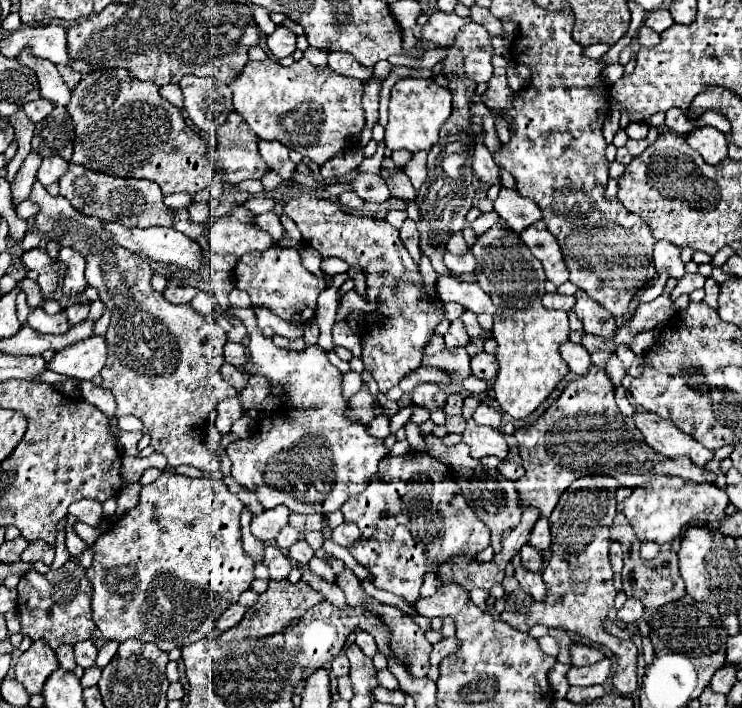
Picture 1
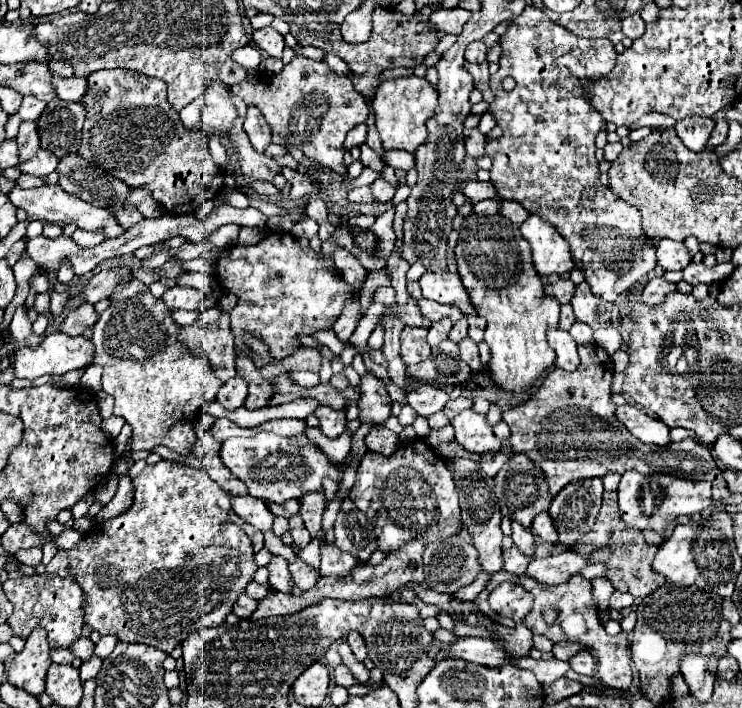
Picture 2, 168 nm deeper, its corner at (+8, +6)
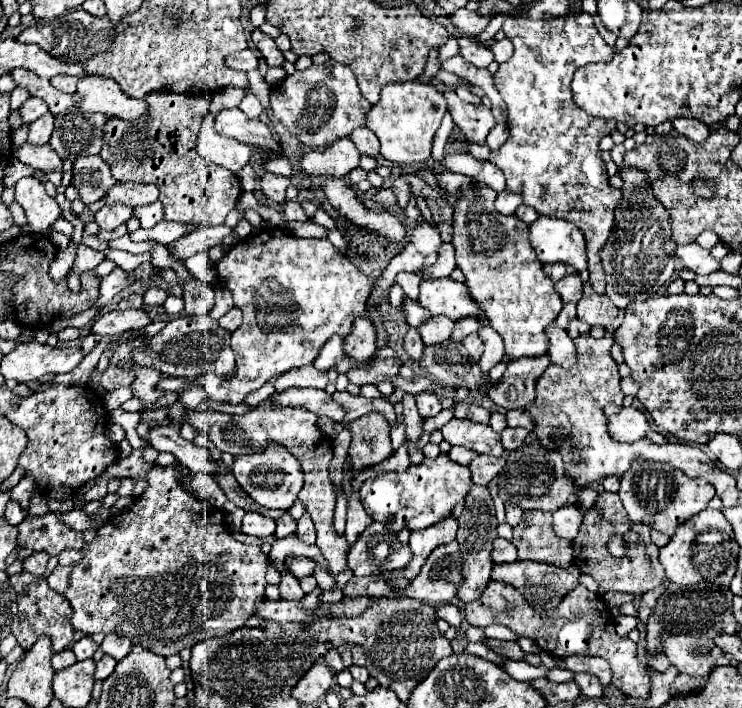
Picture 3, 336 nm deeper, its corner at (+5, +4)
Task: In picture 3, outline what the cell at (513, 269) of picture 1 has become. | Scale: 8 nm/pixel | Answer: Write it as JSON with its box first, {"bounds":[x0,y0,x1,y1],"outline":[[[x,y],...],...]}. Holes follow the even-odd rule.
{"bounds":[453,182,563,358],"outline":[[[475,182],[475,188],[461,196],[455,206],[455,220],[453,220],[453,244],[457,252],[457,266],[465,274],[465,284],[469,288],[471,298],[475,304],[485,310],[487,324],[505,340],[505,358],[535,358],[543,356],[549,350],[549,340],[545,328],[557,318],[563,308],[561,296],[555,292],[553,282],[545,276],[543,266],[535,260],[535,252],[529,244],[529,228],[517,220],[515,216],[505,216],[495,212],[493,206],[495,192],[487,188],[483,182]]]}

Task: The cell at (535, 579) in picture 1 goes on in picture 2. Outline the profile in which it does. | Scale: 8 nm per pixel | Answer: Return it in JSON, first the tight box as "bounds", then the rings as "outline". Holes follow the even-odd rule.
{"bounds":[504,544,530,574],"outline":[[[514,544],[508,550],[504,550],[504,570],[506,572],[510,572],[510,574],[524,574],[528,562],[530,562],[530,558],[524,556]]]}

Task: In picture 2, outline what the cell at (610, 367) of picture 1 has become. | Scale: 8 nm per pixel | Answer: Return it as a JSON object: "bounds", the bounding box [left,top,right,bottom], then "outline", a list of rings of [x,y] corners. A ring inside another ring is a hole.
{"bounds":[570,282,612,330],"outline":[[[586,282],[576,288],[570,304],[574,308],[576,320],[588,324],[592,330],[610,324],[610,308],[612,308],[612,304],[604,302],[598,296],[594,296]]]}

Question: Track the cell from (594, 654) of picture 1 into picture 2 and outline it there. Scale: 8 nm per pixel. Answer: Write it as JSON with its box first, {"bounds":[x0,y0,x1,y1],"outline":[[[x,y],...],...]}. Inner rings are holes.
{"bounds":[570,652,596,676],"outline":[[[580,652],[580,654],[572,656],[570,668],[576,670],[578,674],[588,674],[588,676],[592,676],[592,674],[594,674],[594,668],[596,668],[596,662],[594,662],[594,658],[592,658],[590,652]]]}

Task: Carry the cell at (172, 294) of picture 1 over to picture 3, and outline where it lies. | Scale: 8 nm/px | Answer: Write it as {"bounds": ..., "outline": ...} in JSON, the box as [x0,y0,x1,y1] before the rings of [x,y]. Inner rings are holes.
{"bounds":[183,280,215,316],"outline":[[[199,280],[187,282],[187,286],[183,288],[183,300],[185,300],[185,314],[191,314],[191,316],[209,314],[215,302],[211,298],[211,288]]]}

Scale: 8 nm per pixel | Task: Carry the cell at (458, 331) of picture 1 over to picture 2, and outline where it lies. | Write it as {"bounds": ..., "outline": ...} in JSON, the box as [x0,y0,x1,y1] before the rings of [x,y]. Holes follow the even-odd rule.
{"bounds":[428,318,452,346],"outline":[[[442,318],[440,322],[434,322],[430,326],[430,330],[428,330],[428,344],[430,346],[438,346],[442,340],[448,338],[450,328],[452,328],[452,320],[450,318]]]}

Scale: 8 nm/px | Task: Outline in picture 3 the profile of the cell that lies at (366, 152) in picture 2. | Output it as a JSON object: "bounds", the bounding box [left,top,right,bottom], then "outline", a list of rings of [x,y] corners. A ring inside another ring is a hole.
{"bounds":[349,128,379,158],"outline":[[[359,128],[349,138],[355,142],[355,146],[363,156],[371,156],[371,158],[379,156],[379,140],[375,140],[369,128]]]}

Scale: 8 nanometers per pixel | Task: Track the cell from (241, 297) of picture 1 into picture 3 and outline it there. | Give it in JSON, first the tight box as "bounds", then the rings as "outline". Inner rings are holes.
{"bounds":[219,306,241,330],"outline":[[[235,306],[235,308],[231,308],[225,316],[221,316],[219,318],[219,324],[223,326],[223,328],[227,328],[227,330],[235,330],[235,328],[239,328],[239,324],[241,324],[241,310]]]}

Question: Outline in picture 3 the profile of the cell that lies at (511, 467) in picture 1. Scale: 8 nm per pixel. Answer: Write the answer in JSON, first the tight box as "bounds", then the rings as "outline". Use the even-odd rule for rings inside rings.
{"bounds":[469,454,501,486],"outline":[[[477,454],[471,460],[469,470],[473,474],[475,484],[487,486],[497,476],[497,472],[501,472],[501,464],[499,464],[499,458],[493,458],[493,456],[487,456],[487,454]]]}

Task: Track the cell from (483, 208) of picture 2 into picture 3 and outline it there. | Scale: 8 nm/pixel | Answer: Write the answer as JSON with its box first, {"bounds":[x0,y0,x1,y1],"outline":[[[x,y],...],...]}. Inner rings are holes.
{"bounds":[495,192,521,214],"outline":[[[497,192],[497,198],[495,198],[495,208],[501,212],[501,214],[513,214],[515,208],[521,204],[519,200],[519,194],[511,194],[511,192]]]}

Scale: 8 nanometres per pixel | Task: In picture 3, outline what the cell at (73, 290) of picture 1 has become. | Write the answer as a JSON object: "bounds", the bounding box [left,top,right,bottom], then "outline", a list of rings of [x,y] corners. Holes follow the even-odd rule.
{"bounds":[95,204,133,232],"outline":[[[115,204],[115,206],[105,206],[95,214],[95,222],[99,224],[101,230],[113,232],[117,226],[121,226],[129,216],[133,214],[133,210],[129,206],[123,204]]]}

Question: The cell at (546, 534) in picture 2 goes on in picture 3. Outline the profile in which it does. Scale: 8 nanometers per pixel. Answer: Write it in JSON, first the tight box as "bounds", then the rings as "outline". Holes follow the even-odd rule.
{"bounds":[553,504,583,542],"outline":[[[575,504],[563,506],[563,508],[553,512],[553,530],[563,540],[571,542],[577,536],[581,522],[583,522],[583,516]]]}

